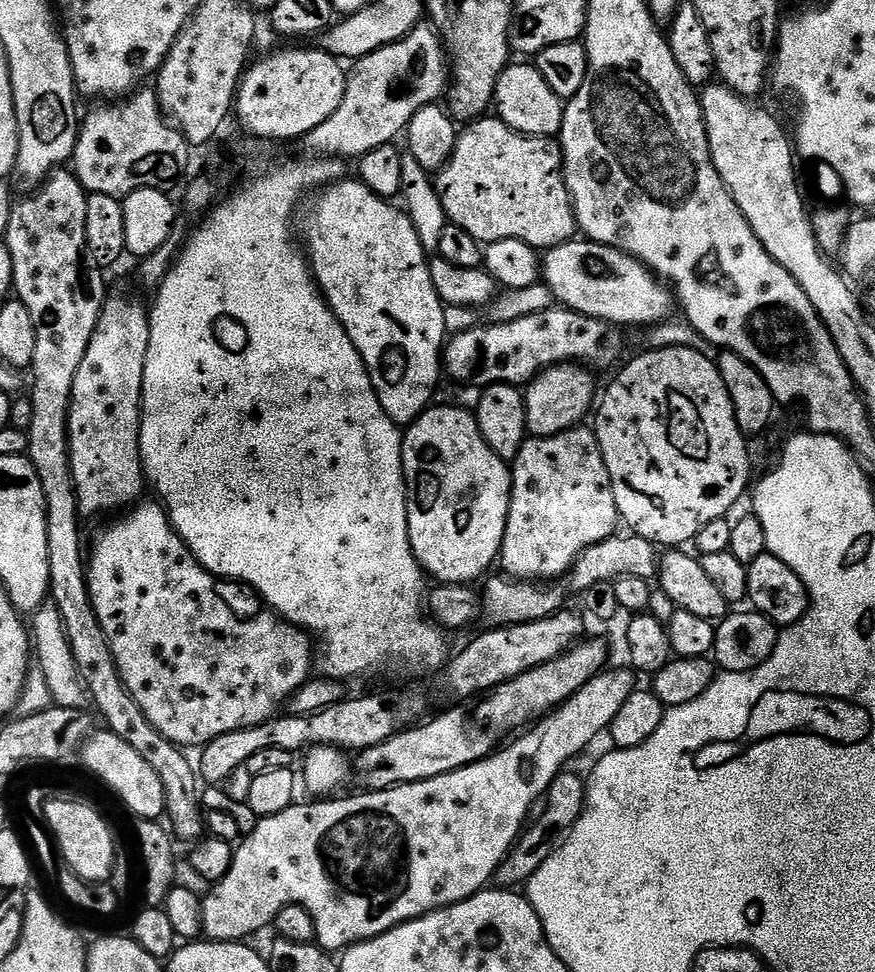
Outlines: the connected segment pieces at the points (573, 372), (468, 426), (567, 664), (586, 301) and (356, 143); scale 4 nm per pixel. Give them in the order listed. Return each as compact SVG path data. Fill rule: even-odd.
M575 362L556 364L545 368L535 376L524 392L524 405L528 419L528 431L533 437L556 436L559 432L567 432L581 423L584 415L591 413L594 401L598 396L596 384L592 381L593 373L587 367ZM593 399L593 400L592 400Z
M429 407L418 419L407 425L403 433L404 445L402 446L402 462L404 463L404 485L408 487L408 537L412 553L416 556L416 561L424 569L429 577L432 576L440 584L472 584L479 581L481 577L489 571L491 564L497 563L500 547L504 541L504 531L508 521L508 511L510 510L510 498L512 497L512 469L509 461L503 460L482 438L480 427L475 415L464 408L436 408Z
M604 638L591 639L581 639L563 656L534 670L526 670L526 674L500 684L475 702L465 703L468 704L465 708L452 708L434 717L429 724L417 723L378 746L370 746L355 757L355 783L357 780L361 784L359 787L369 792L381 792L387 788L396 788L399 784L438 778L447 772L457 772L467 764L485 760L501 747L500 739L507 732L515 733L559 708L575 692L582 690L586 682L605 670L609 665L608 643Z
M573 238L559 244L557 248L547 249L542 256L542 280L552 292L553 301L557 305L572 312L581 312L584 316L595 320L604 320L613 326L658 325L669 319L668 311L674 308L673 293L635 256L627 256L617 248L605 244L594 244L587 238Z
M417 26L406 38L402 38L398 42L394 42L390 46L382 46L378 50L374 50L374 54L366 54L360 60L355 61L351 65L350 71L346 76L348 82L348 89L344 92L344 101L342 106L338 106L338 110L334 110L334 114L330 114L330 118L326 118L326 122L322 122L322 126L318 126L312 132L309 132L307 136L303 137L302 144L305 144L309 148L309 153L315 154L320 158L345 158L344 156L353 156L353 158L359 158L370 150L378 150L384 144L392 144L395 141L395 136L405 131L410 122L410 118L414 118L414 114L418 114L418 110L435 105L436 100L445 95L446 89L450 83L450 61L446 55L446 49L437 33L428 26Z

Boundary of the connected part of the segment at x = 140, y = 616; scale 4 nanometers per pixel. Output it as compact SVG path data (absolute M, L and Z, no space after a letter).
M137 503L131 511L124 514L129 514L129 516L121 515L119 517L121 520L117 524L110 525L93 542L92 552L90 548L90 555L86 560L88 593L92 599L98 622L106 634L108 645L116 659L120 676L124 679L124 686L134 698L134 702L138 702L142 714L146 714L146 718L155 726L158 734L166 737L171 744L185 750L193 750L192 748L196 747L196 749L199 749L222 734L230 734L234 730L253 728L273 719L281 711L282 706L287 705L290 697L295 696L296 691L313 675L314 656L312 660L312 643L314 644L314 640L303 628L298 628L295 624L290 624L288 621L280 619L271 610L265 610L262 607L260 597L248 585L234 580L225 580L206 571L193 558L187 546L184 545L183 538L172 529L172 521L168 519L167 511L159 503L156 503L157 505L144 503Z

